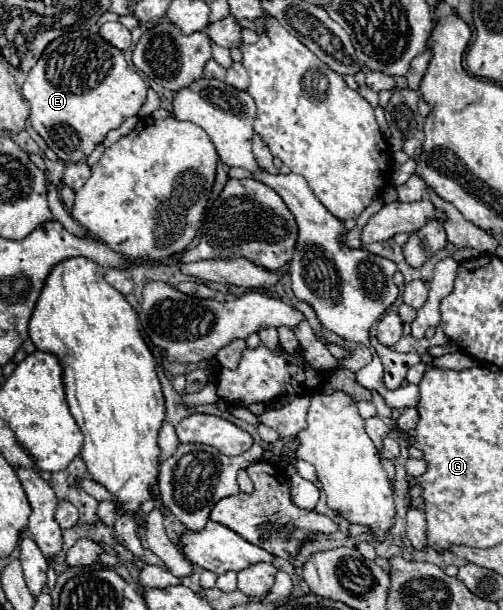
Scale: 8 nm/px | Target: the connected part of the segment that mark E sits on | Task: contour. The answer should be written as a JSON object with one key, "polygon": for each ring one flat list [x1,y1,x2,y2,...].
{"polygon":[[73,30,55,38,39,62,31,68,23,88,23,96,31,104,31,124,39,132,39,136,47,142,47,146,59,156,63,162,81,162,85,160,97,144,101,144,109,130,119,128,127,116,135,116,145,102,147,84,143,78,127,64,123,52,103,40,97,32,91,30]]}

